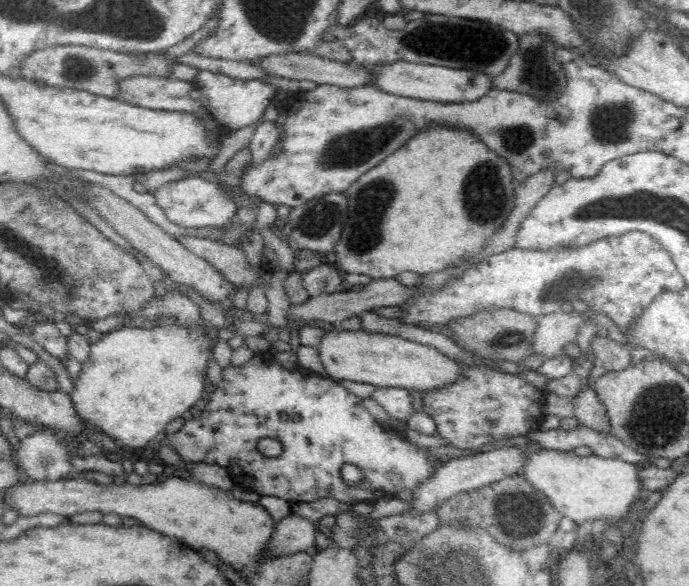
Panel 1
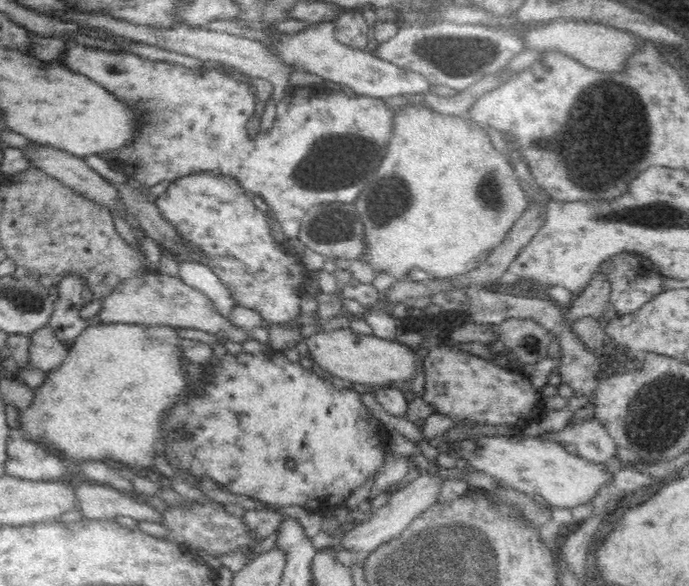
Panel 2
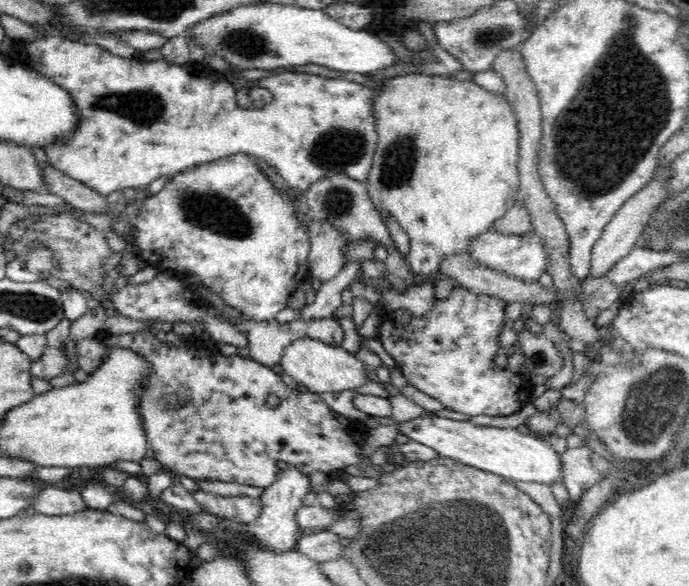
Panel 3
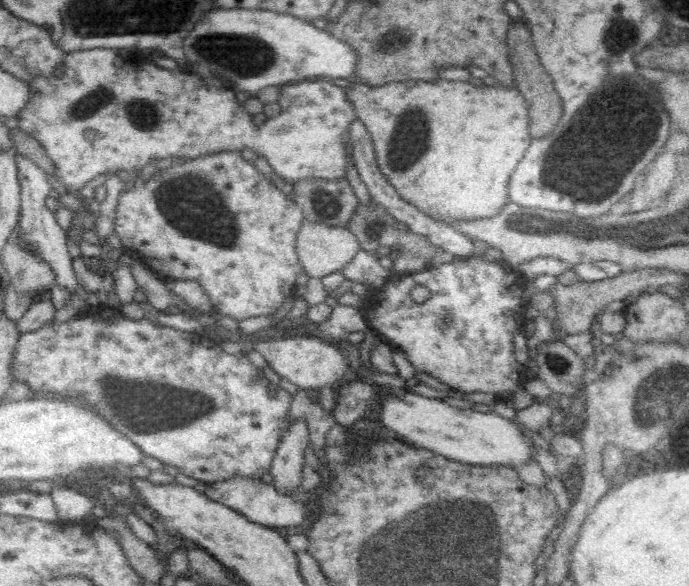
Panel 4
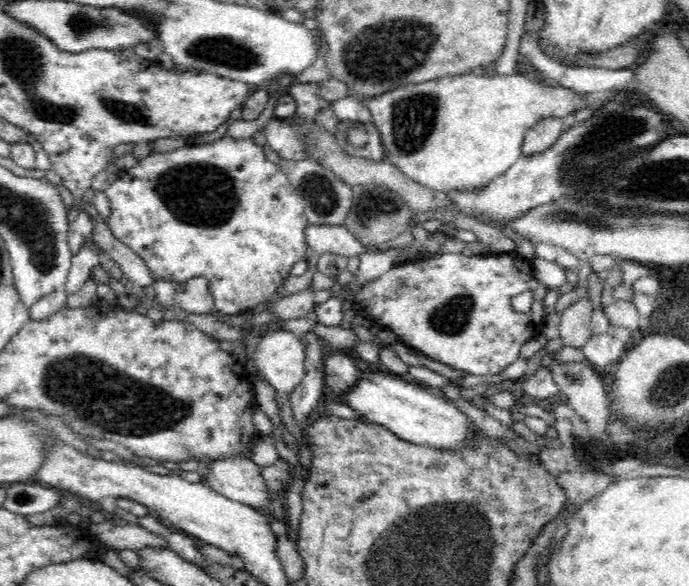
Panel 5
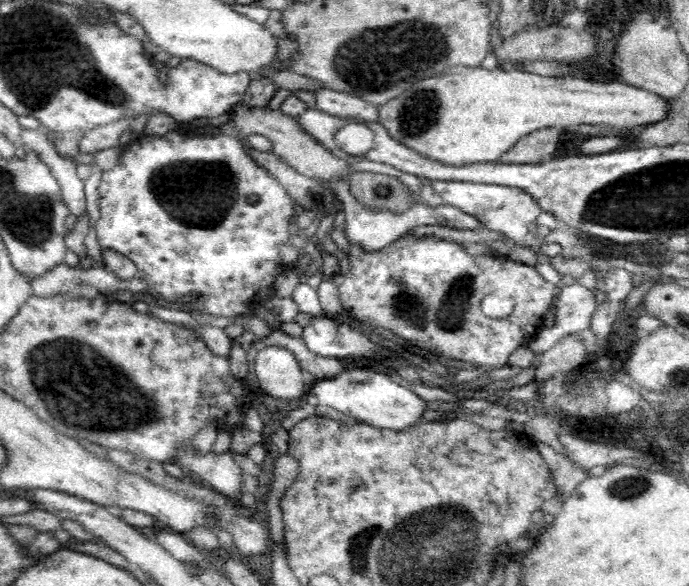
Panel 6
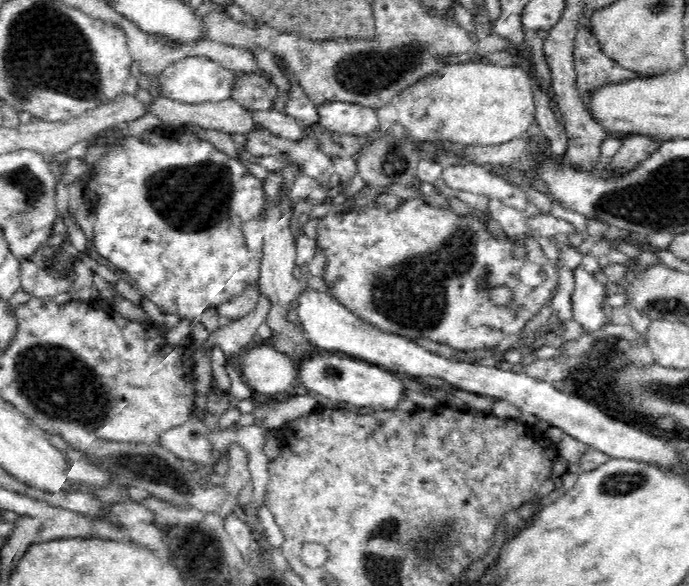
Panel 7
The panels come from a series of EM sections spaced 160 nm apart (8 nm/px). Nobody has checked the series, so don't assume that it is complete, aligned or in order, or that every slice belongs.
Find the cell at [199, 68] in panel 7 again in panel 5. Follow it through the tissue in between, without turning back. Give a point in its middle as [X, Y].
[78, 106]

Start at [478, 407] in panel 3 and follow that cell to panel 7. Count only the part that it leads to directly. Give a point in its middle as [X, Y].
[422, 271]

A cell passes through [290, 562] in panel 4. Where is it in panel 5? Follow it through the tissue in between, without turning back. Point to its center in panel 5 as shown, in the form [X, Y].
[194, 508]

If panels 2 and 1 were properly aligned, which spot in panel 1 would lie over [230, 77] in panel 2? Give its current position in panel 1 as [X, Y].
[225, 82]

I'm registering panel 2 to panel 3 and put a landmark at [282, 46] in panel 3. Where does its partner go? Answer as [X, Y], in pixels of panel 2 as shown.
[292, 58]

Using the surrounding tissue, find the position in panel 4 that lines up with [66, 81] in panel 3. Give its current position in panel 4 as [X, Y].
[72, 84]

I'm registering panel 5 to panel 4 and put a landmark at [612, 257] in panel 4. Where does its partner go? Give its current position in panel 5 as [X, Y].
[615, 247]

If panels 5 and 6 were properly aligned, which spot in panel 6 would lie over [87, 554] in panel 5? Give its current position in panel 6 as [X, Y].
[87, 560]

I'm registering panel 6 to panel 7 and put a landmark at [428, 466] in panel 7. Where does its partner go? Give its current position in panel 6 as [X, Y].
[422, 473]

